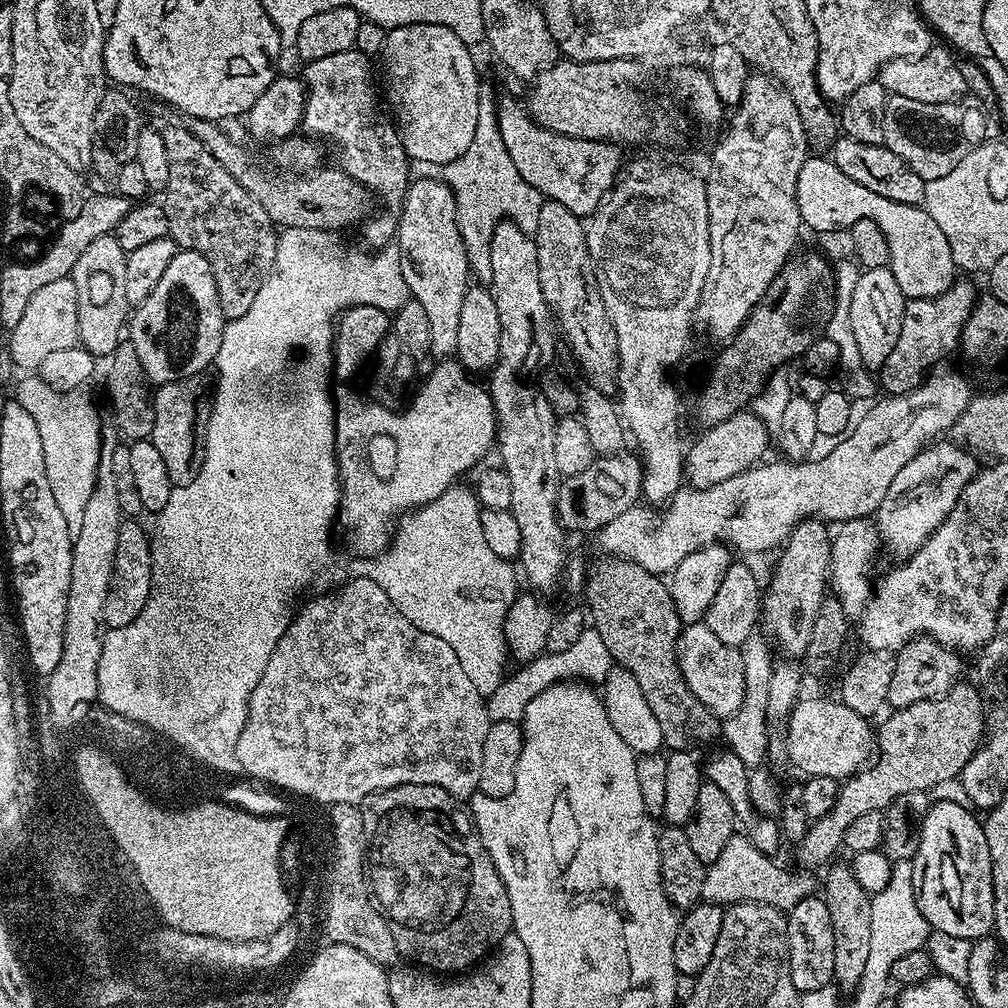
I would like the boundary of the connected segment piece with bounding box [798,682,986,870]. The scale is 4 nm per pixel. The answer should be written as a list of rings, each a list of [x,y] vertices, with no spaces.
[[[964,683],[953,684],[952,689],[937,700],[914,702],[914,706],[889,711],[889,716],[881,722],[880,730],[878,726],[878,731],[875,733],[874,759],[840,784],[840,792],[836,795],[831,810],[822,818],[811,821],[806,834],[798,842],[800,860],[804,863],[801,865],[805,869],[816,870],[819,864],[827,865],[833,859],[831,856],[836,851],[841,851],[847,827],[862,814],[883,812],[890,806],[890,802],[894,802],[894,798],[902,794],[910,794],[910,790],[928,792],[942,782],[959,777],[966,762],[970,762],[973,754],[980,749],[986,735],[986,709],[984,710],[984,704],[980,701],[980,692],[974,685]]]

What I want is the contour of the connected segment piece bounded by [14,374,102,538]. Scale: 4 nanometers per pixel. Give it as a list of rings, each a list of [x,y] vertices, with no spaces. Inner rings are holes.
[[[28,374],[24,381],[17,383],[14,388],[15,403],[21,404],[30,418],[38,424],[38,434],[42,434],[42,450],[46,458],[46,478],[50,478],[50,490],[54,490],[54,502],[58,502],[58,510],[62,510],[62,518],[66,518],[66,526],[73,538],[78,535],[82,527],[82,516],[85,513],[86,502],[95,488],[96,471],[99,466],[100,430],[102,418],[96,413],[96,408],[80,396],[79,391],[59,392],[40,379],[39,375]]]

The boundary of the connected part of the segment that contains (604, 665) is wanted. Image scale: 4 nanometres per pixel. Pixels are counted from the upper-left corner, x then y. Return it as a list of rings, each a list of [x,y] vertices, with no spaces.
[[[586,626],[579,635],[578,641],[574,642],[567,650],[541,653],[535,659],[523,663],[514,674],[509,673],[505,680],[499,684],[494,694],[485,699],[487,716],[491,723],[496,721],[512,721],[519,723],[523,719],[526,706],[542,693],[543,690],[559,683],[582,679],[590,684],[602,684],[614,667],[612,655],[606,648],[606,642],[598,634],[596,628]]]

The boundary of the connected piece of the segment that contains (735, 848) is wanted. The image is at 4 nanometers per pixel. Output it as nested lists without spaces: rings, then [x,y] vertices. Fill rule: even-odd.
[[[743,834],[732,836],[726,842],[726,848],[714,863],[704,869],[704,881],[702,882],[702,897],[709,904],[727,906],[729,904],[742,904],[751,902],[754,904],[769,904],[787,914],[792,911],[798,902],[802,902],[807,896],[817,895],[818,880],[811,871],[787,872],[779,868],[771,855],[759,852],[747,837]]]

